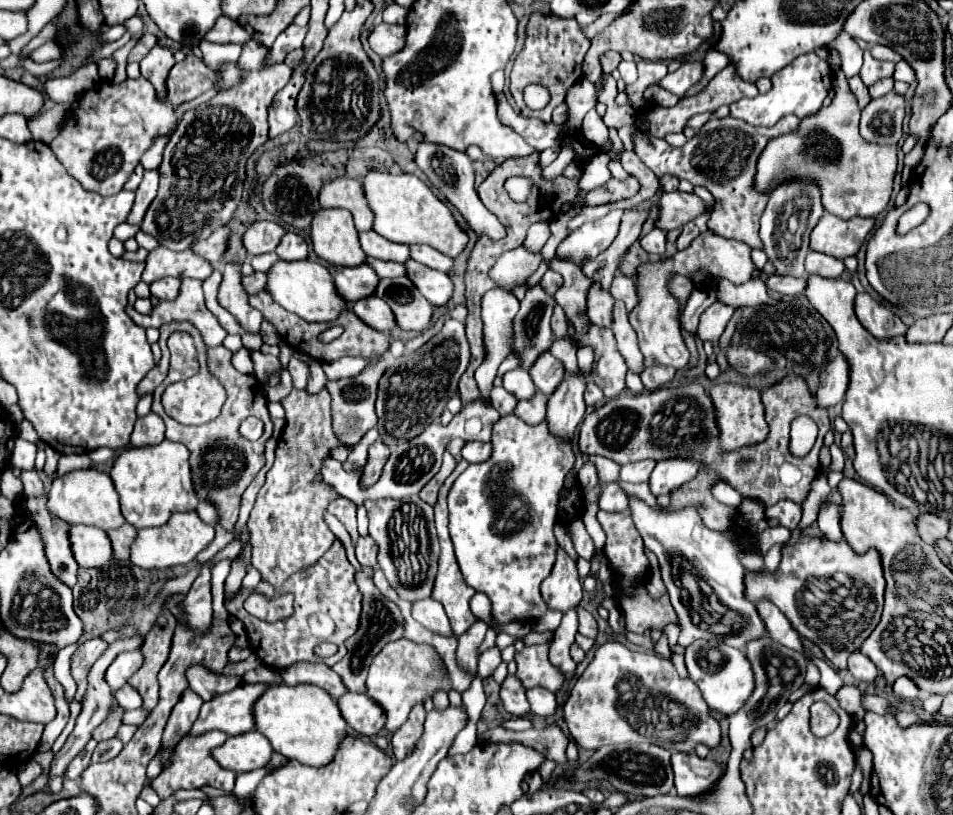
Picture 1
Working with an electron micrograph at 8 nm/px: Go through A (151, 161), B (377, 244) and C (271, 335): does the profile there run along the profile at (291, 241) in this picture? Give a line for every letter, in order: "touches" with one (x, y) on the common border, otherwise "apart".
A: apart
B: apart
C: apart

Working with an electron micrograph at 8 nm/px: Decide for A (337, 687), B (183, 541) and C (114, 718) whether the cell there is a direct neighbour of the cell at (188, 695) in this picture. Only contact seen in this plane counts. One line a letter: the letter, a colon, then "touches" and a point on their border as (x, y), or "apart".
A: apart
B: apart
C: apart

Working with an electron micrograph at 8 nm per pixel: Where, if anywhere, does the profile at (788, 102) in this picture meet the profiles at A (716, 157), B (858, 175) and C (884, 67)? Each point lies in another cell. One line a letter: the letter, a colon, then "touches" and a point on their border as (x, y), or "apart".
A: touches (762, 125)
B: touches (811, 115)
C: apart

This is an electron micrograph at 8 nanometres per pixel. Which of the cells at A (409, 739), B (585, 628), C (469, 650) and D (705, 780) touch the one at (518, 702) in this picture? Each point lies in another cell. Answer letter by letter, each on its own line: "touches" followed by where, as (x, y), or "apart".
A: apart
B: apart
C: apart
D: apart

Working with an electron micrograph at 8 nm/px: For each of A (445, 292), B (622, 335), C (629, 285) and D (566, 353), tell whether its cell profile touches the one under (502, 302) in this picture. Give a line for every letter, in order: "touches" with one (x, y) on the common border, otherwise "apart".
A: apart
B: apart
C: apart
D: apart

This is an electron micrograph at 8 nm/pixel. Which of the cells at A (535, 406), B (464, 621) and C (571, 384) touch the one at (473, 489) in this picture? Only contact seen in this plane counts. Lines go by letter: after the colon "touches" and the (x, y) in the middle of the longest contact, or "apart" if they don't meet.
A: touches (526, 421)
B: touches (450, 533)
C: touches (554, 433)

